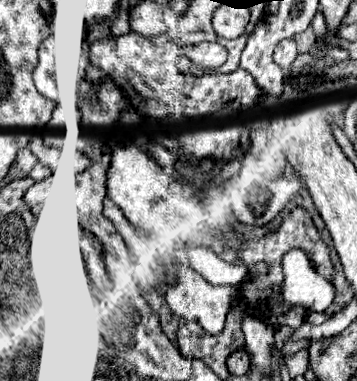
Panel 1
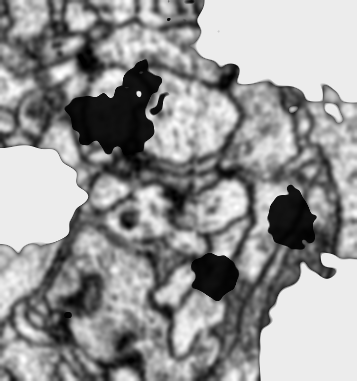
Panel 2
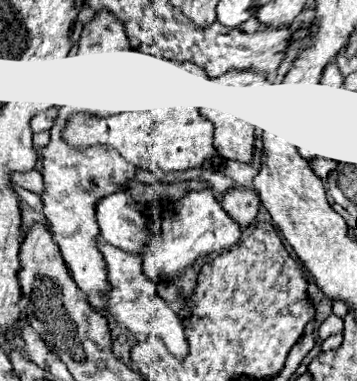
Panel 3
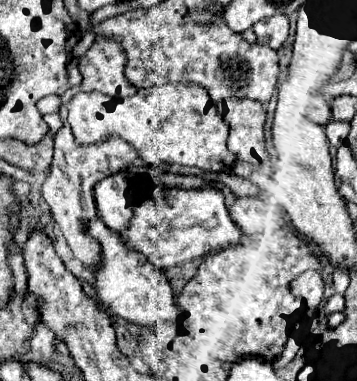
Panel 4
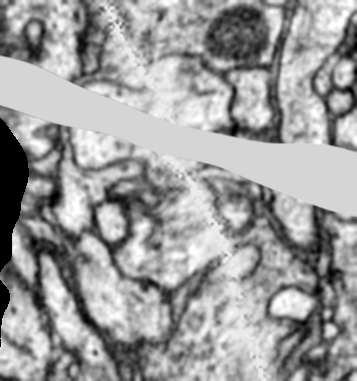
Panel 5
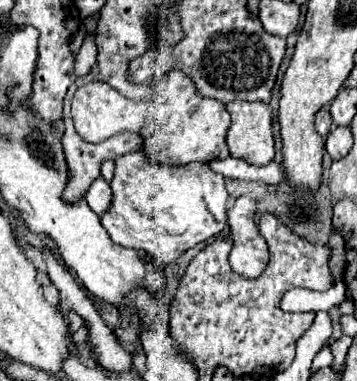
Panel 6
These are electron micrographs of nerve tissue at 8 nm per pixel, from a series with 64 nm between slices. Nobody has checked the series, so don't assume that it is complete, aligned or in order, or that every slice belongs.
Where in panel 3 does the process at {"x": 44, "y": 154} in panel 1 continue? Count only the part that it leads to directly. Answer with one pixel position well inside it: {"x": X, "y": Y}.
{"x": 32, "y": 181}

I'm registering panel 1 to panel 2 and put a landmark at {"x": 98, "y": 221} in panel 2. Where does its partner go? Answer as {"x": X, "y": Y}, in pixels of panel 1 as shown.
{"x": 284, "y": 199}

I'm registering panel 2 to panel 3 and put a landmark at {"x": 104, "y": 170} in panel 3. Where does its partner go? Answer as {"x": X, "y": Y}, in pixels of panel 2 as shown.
{"x": 241, "y": 156}

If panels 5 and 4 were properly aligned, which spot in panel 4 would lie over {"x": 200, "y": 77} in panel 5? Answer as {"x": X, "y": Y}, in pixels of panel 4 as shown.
{"x": 198, "y": 110}

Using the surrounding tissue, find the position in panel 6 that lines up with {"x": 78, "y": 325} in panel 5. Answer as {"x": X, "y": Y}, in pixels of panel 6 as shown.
{"x": 77, "y": 296}

